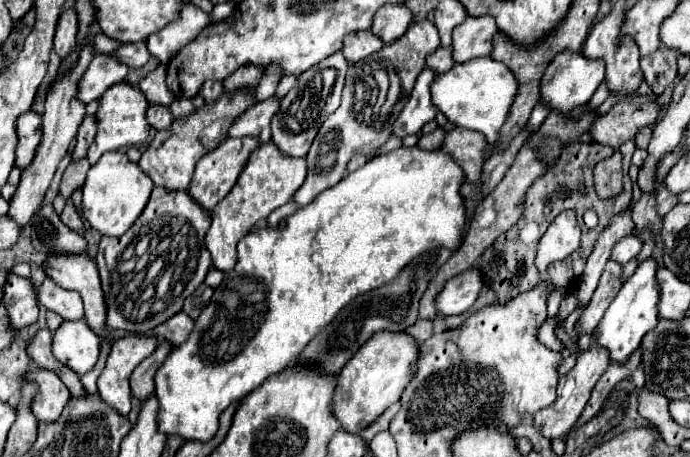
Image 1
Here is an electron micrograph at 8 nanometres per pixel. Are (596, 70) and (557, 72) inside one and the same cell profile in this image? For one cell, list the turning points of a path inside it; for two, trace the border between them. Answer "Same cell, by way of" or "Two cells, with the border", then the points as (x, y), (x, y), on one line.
Same cell, by way of (576, 75)

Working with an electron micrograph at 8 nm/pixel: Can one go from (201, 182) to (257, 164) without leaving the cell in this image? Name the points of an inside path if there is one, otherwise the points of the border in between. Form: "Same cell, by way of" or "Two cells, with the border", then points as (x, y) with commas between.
Two cells, with the border (211, 212), (230, 193), (236, 181), (240, 178), (243, 168), (246, 167), (252, 151), (259, 147), (259, 144)

